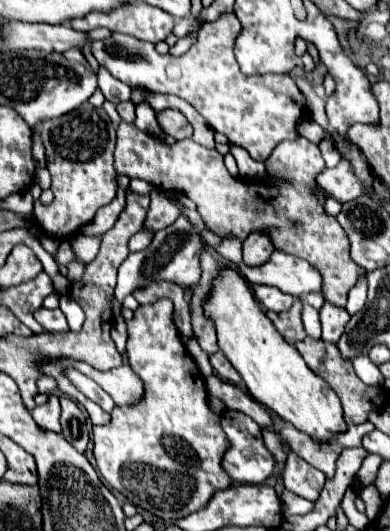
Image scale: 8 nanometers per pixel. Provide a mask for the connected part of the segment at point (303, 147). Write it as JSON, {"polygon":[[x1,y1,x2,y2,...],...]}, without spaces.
{"polygon":[[121,121,117,127,117,147,115,147,115,171,127,175,129,179,145,179,161,191,179,191,197,203,205,225,213,229,219,237,235,237,243,241,255,231,263,231,271,237,277,251,297,255,317,267,323,275,323,297,325,301,345,307,349,289,359,277,367,275,351,261,347,233,337,223,333,215,325,211,325,199,317,195,315,175,325,169,319,145,299,139,283,141,265,161,267,173,275,173,279,181,259,181,255,187,245,183,241,177,233,177,221,153,217,149,203,147,191,139,177,141,173,145,139,131,137,127]]}

